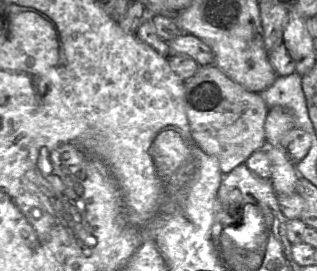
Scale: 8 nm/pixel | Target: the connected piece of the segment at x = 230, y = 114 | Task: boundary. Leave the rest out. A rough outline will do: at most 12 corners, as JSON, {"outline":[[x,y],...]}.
{"outline":[[215,64],[185,80],[193,139],[223,175],[266,145],[260,93]]}

